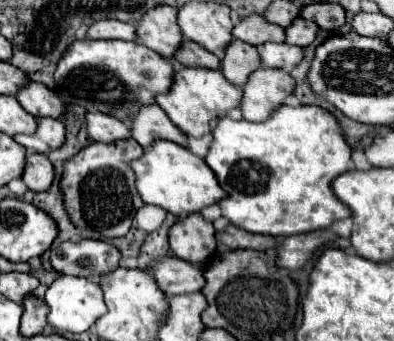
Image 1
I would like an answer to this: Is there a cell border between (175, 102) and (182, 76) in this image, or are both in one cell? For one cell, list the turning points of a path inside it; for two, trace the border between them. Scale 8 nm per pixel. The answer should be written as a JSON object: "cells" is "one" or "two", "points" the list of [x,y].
{"cells":"one","points":[[182,88]]}

